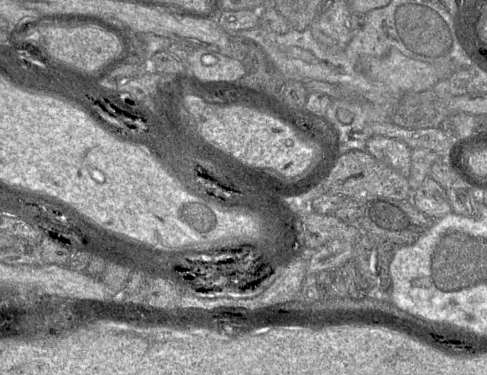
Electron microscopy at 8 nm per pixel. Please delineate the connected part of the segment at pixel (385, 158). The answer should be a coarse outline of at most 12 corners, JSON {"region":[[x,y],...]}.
{"region":[[372,136],[366,152],[407,177],[411,150],[405,143]]}

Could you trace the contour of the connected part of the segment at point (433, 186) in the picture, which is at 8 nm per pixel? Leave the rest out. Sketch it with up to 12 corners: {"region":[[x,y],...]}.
{"region":[[429,176],[411,201],[432,219],[452,212],[445,189]]}

